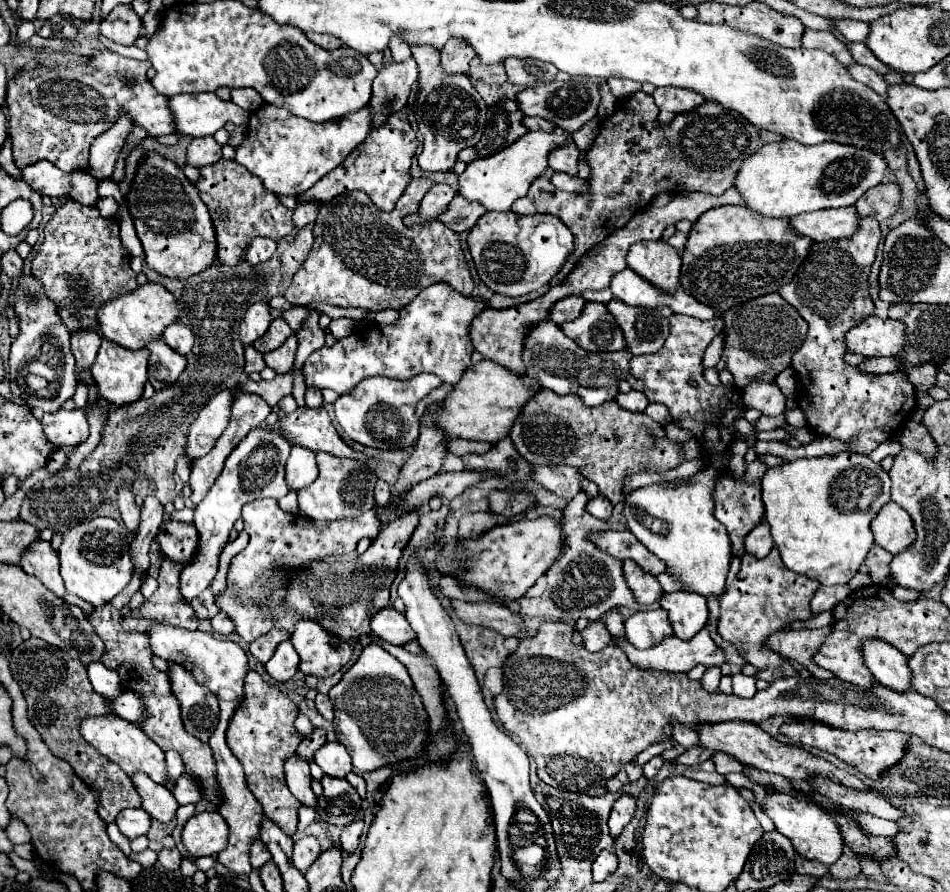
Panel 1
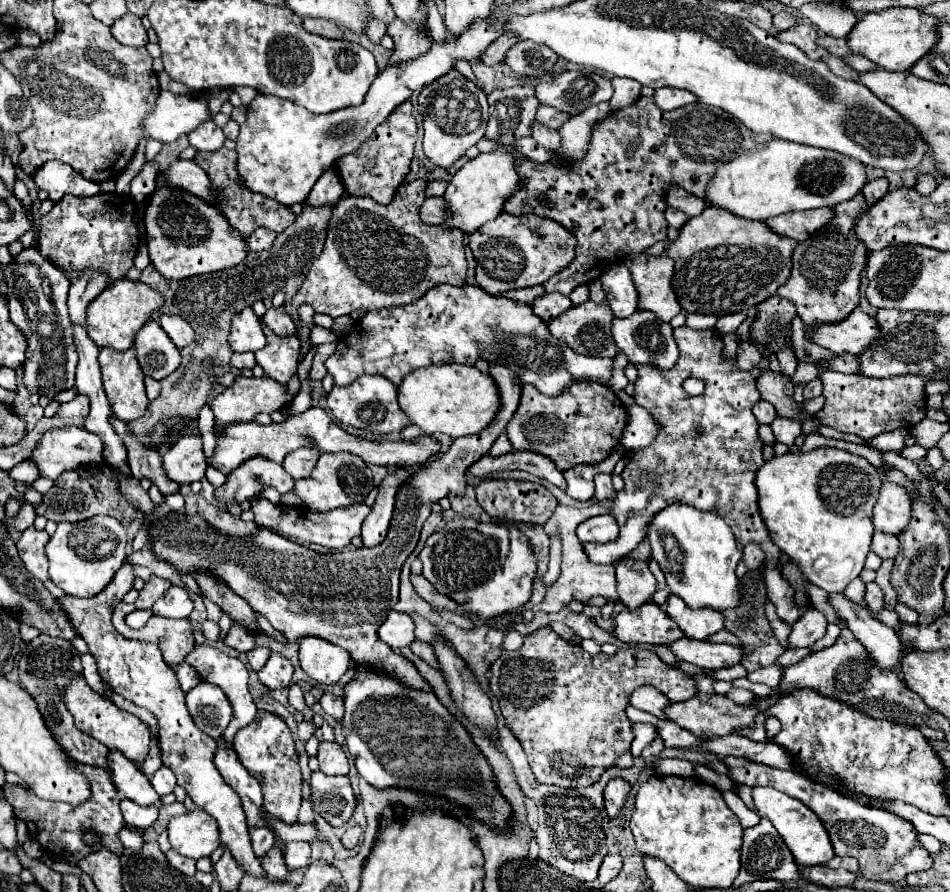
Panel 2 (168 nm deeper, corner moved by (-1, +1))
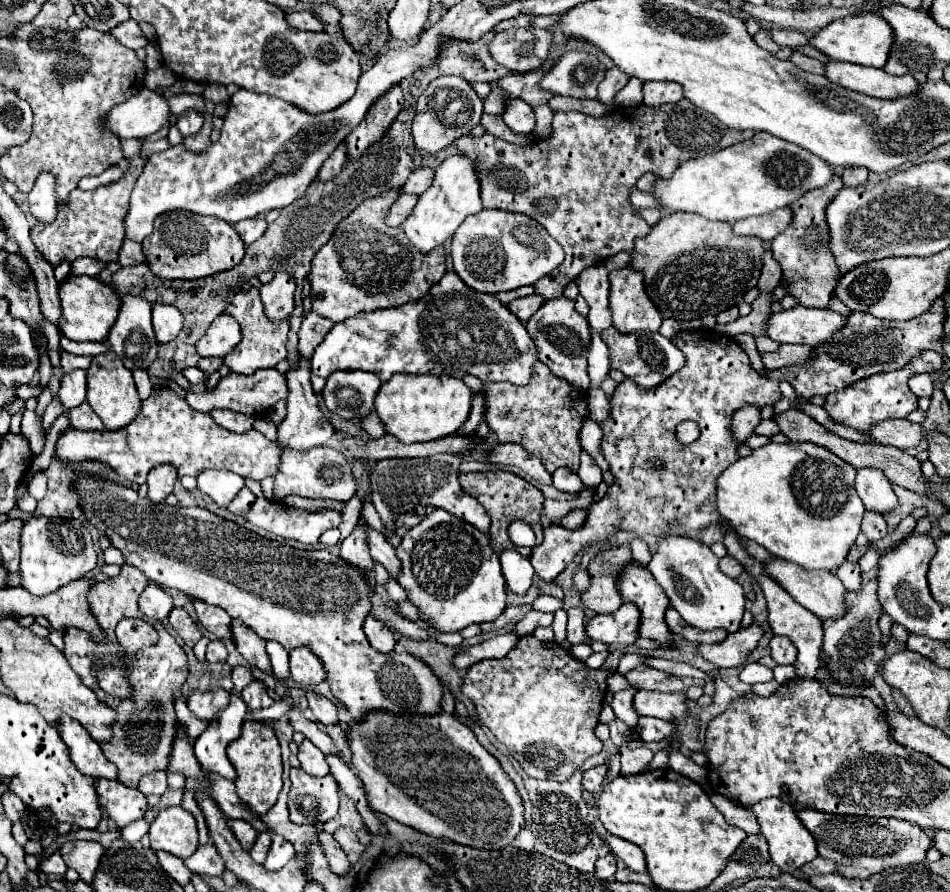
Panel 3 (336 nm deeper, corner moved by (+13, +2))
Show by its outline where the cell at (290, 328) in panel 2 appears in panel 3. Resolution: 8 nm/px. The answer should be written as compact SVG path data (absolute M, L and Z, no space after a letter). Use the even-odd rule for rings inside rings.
M286 271L274 273L274 279L260 287L260 297L266 315L270 315L270 319L288 317L294 309L294 291L296 291L296 281L290 273Z

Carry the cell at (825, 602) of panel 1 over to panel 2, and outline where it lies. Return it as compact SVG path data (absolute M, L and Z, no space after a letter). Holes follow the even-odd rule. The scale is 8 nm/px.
M808 608L796 624L792 624L792 634L790 634L790 648L804 648L812 646L816 640L822 640L826 636L826 626L828 620L818 608Z

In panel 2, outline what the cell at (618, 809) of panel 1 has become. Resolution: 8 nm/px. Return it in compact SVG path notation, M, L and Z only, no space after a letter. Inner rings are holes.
M622 778L608 782L608 786L604 790L604 806L606 806L606 812L610 818L616 818L622 812L630 790L632 790L632 786Z

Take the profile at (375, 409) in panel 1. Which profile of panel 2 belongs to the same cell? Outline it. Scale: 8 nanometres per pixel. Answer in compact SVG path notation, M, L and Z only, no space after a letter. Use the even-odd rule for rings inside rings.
M360 376L350 386L334 386L328 394L328 408L346 426L368 430L374 434L400 434L410 426L408 416L398 406L398 390L384 376Z

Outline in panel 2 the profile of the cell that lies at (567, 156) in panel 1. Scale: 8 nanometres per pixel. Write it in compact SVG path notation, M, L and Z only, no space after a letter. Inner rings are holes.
M532 124L532 138L544 146L546 150L550 152L558 152L560 146L562 146L562 138L558 134L558 130L552 130L552 128L544 128L542 124Z

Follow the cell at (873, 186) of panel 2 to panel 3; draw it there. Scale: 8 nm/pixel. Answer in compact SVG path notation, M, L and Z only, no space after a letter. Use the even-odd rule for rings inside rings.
M846 167L842 173L842 181L848 187L858 187L858 185L866 183L866 177L868 177L868 169L864 169L864 167Z

